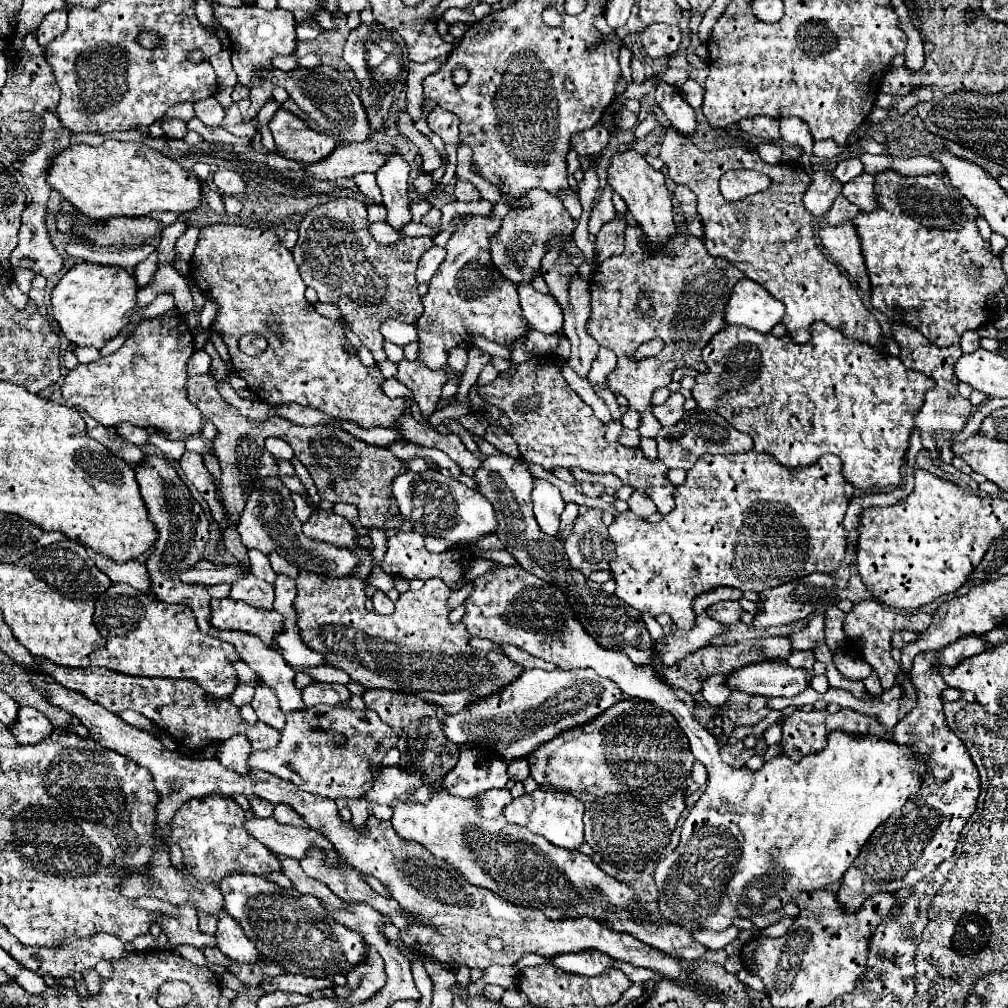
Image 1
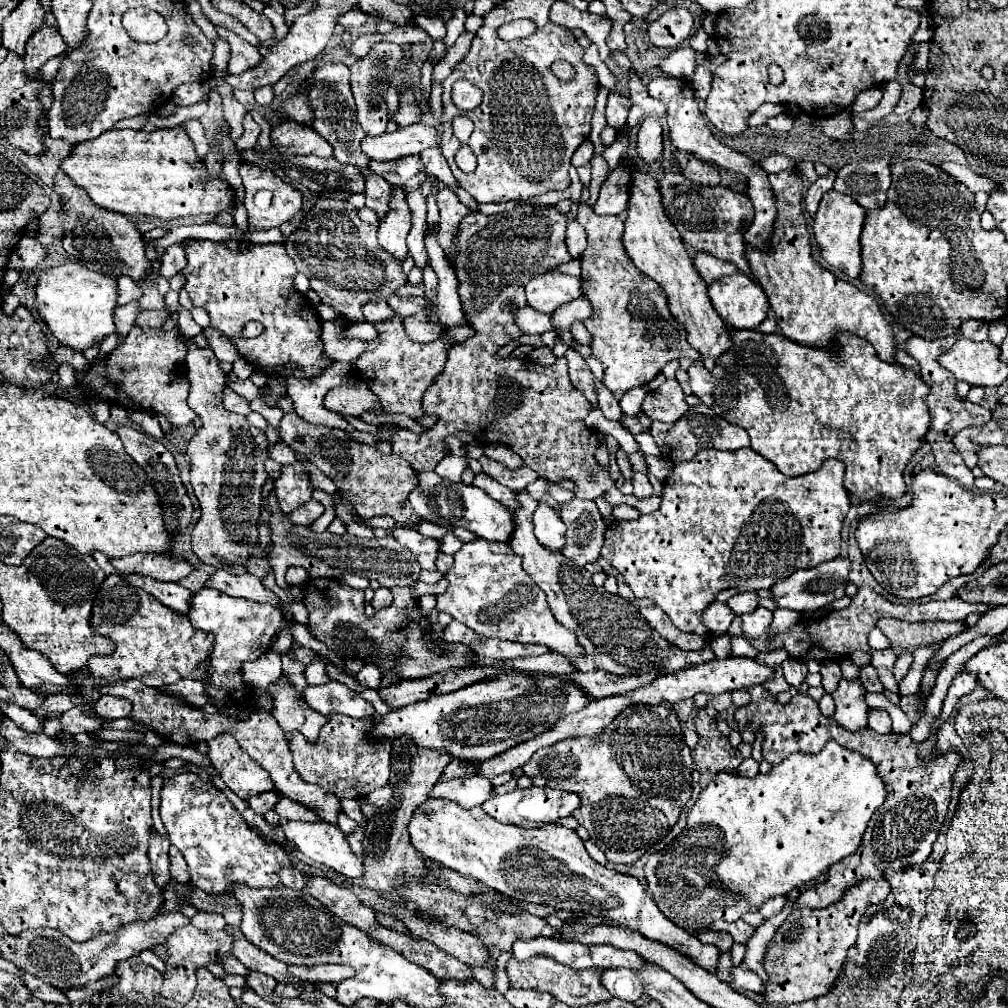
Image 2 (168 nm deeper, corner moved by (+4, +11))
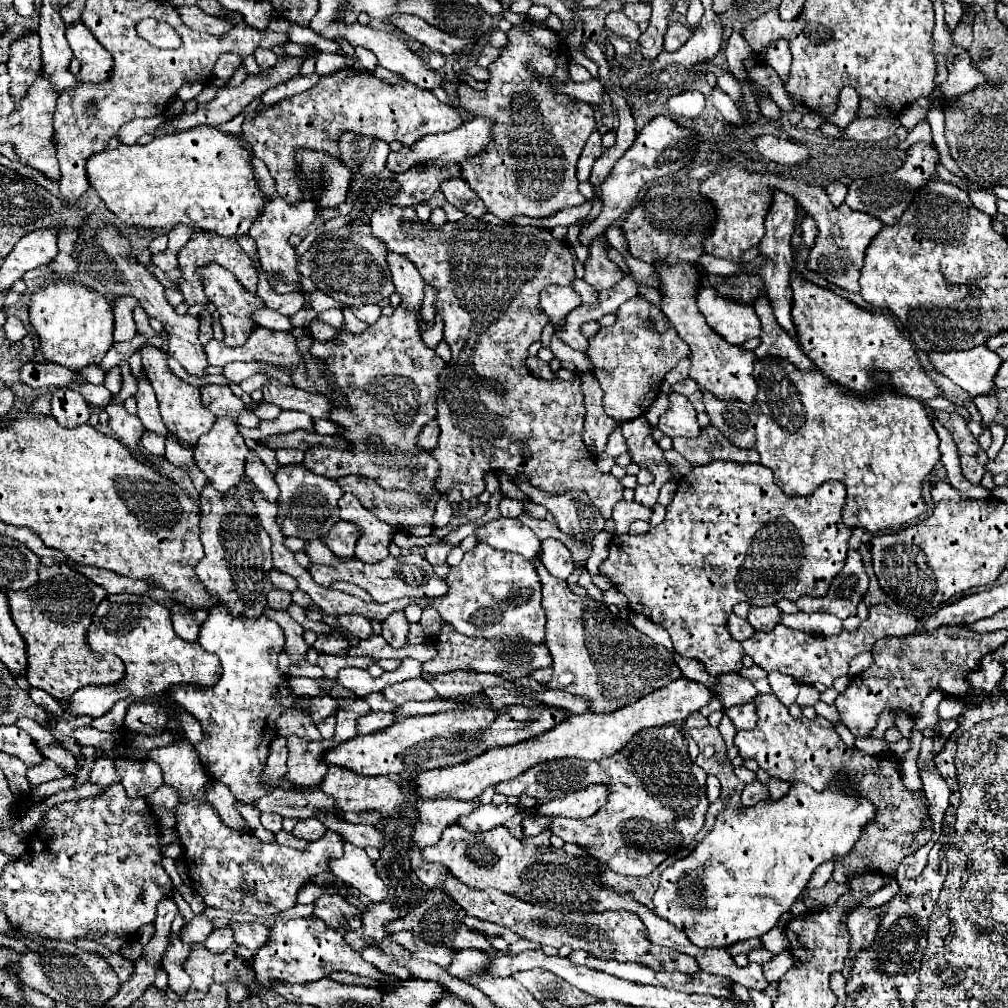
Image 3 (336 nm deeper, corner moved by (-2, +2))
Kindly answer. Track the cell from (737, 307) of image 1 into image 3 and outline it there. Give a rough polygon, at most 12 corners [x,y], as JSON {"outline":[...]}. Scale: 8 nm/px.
{"outline":[[698,290],[706,324],[734,346],[760,334],[752,306]]}

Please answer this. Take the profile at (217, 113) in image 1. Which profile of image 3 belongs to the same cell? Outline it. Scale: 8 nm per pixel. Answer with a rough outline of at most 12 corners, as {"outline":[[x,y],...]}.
{"outline":[[184,84],[178,96],[186,102],[200,94],[204,84]]}

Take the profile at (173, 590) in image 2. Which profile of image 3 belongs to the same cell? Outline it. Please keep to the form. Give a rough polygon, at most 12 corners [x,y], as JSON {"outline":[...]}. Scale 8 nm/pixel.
{"outline":[[206,610],[172,614],[176,634],[196,642]]}

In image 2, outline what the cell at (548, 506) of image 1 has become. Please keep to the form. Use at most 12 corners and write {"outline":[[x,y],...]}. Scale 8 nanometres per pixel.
{"outline":[[546,503],[534,511],[534,535],[560,551],[566,525]]}

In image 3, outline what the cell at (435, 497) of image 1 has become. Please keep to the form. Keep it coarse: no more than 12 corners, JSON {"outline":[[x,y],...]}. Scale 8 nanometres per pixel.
{"outline":[[498,518],[476,530],[480,542],[526,560],[542,540],[518,518]]}

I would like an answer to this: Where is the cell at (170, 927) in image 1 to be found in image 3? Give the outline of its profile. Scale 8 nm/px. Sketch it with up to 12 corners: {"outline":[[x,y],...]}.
{"outline":[[234,944],[224,954],[194,946],[186,958],[192,988],[200,1000],[210,984],[248,982],[252,952]]}

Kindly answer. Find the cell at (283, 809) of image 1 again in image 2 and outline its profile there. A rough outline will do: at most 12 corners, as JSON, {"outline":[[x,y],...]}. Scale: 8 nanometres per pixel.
{"outline":[[280,797],[274,811],[282,819],[316,821],[318,815],[298,801]]}

